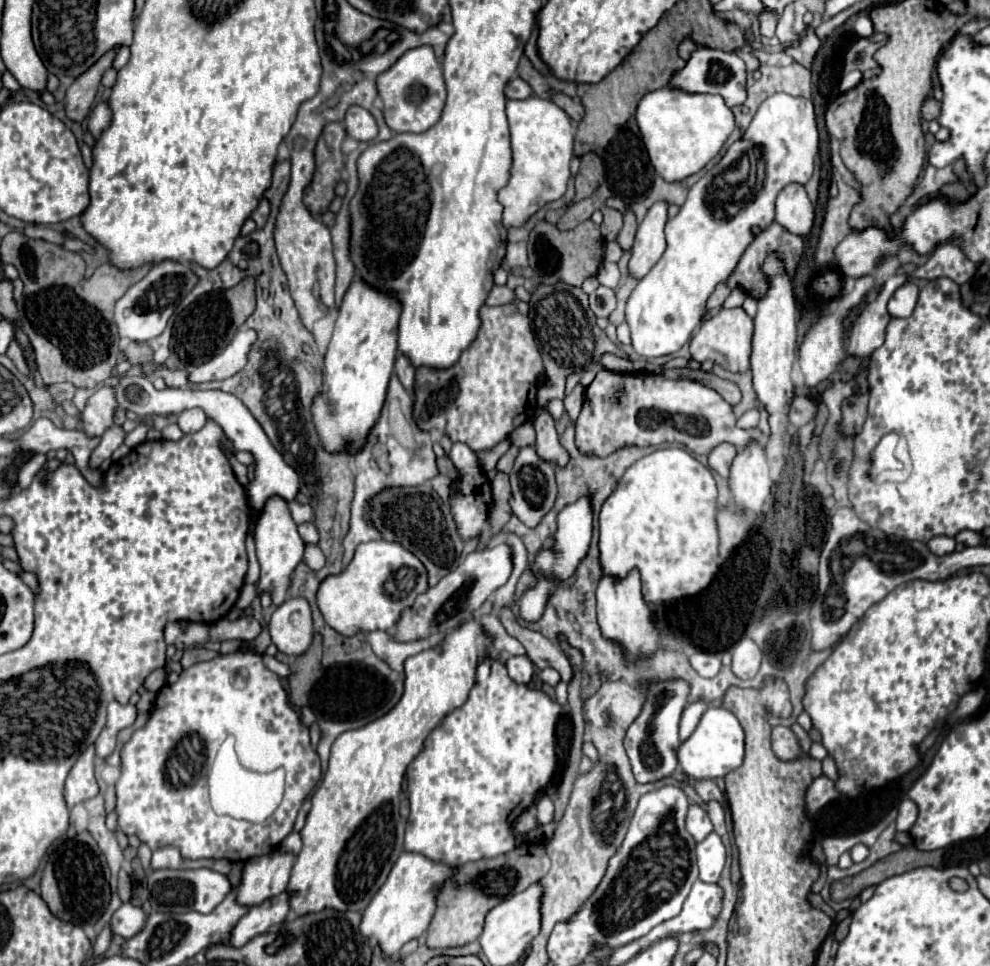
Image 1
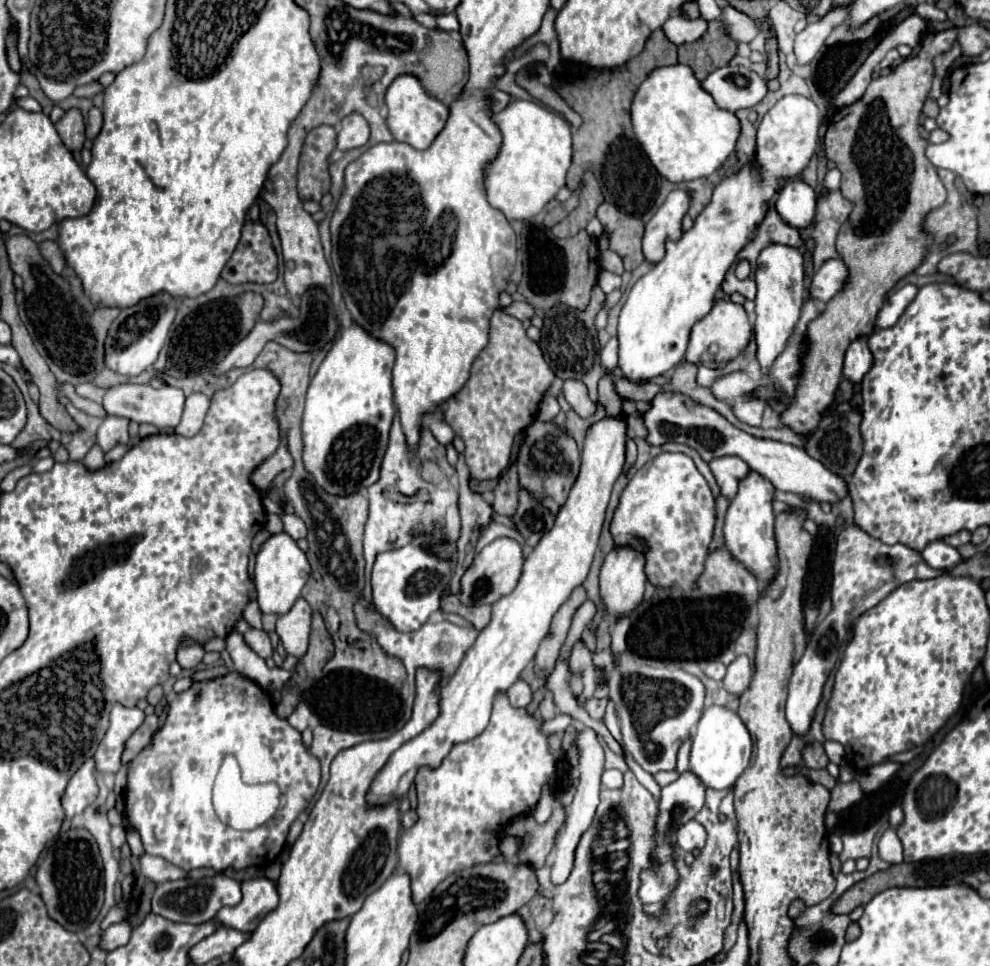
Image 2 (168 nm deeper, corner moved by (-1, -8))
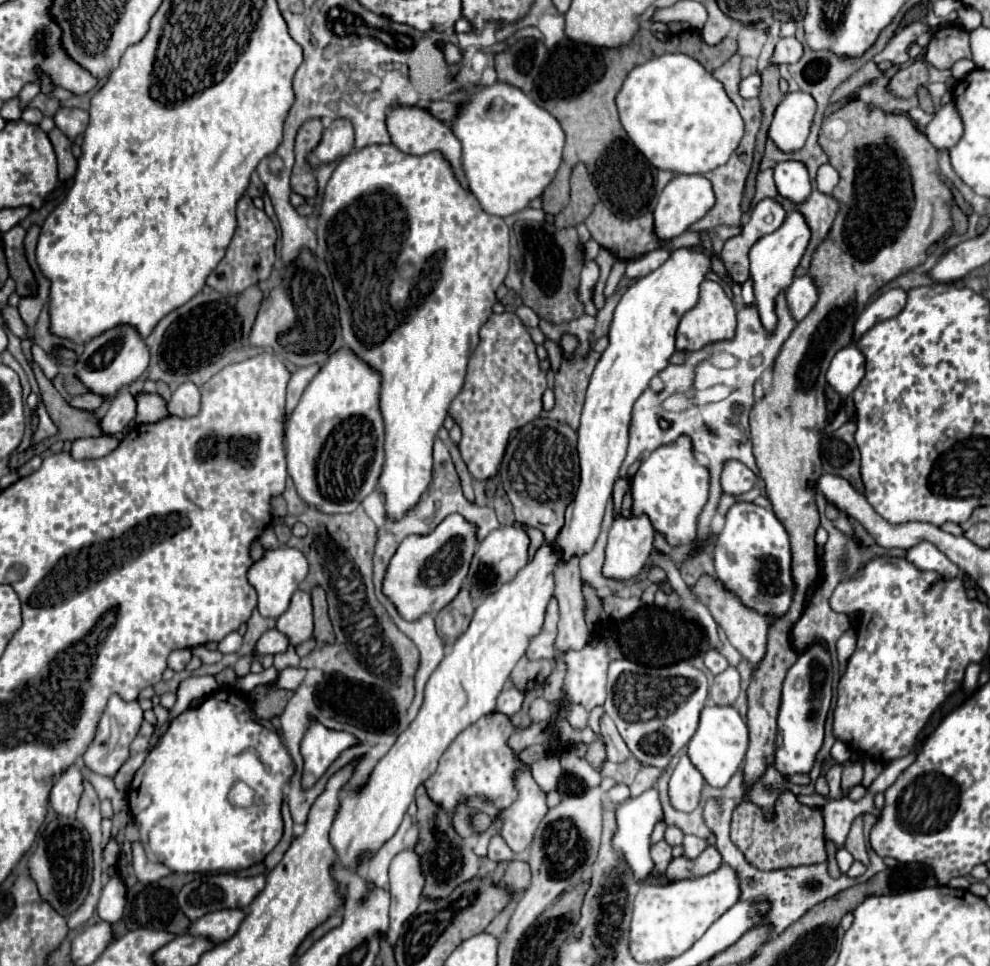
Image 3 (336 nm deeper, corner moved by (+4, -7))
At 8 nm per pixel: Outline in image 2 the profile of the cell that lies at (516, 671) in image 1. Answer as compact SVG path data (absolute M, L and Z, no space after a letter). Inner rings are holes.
M518 680L512 690L508 690L508 700L514 708L526 708L528 702L532 700L532 690L524 680Z

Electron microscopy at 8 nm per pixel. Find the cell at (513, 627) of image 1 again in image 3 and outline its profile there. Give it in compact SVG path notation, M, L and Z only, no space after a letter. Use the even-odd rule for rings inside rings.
M603 715L599 719L599 727L601 727L601 735L603 735L603 741L605 741L605 749L607 749L607 759L609 761L625 761L631 757L627 745L623 743L623 739L619 737L617 729L615 729L615 723L611 721L611 717Z

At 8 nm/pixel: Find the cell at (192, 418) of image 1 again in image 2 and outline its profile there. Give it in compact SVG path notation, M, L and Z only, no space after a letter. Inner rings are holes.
M196 392L196 396L188 396L186 404L184 404L182 422L176 426L176 434L182 434L182 436L196 434L204 424L208 406L210 406L210 400L206 396L202 396L200 392Z

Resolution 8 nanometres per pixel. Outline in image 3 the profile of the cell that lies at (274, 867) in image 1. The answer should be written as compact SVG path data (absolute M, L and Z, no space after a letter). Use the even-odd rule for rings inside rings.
M221 909L215 913L207 913L205 917L191 923L191 935L209 937L215 943L227 941L239 929L239 921L243 921L243 909Z

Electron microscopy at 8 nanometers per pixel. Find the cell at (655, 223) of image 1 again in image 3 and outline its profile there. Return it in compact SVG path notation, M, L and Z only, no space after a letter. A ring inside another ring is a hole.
M677 175L673 181L667 183L653 211L655 237L659 241L667 241L681 235L685 229L689 229L691 223L699 221L713 207L713 203L715 203L715 195L713 195L711 183L703 175Z

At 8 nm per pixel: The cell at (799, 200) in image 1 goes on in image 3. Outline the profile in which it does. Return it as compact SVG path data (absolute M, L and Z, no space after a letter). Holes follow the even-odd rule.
M785 161L777 163L775 167L775 185L781 197L789 199L791 203L803 203L811 195L811 181L809 173L803 163L799 161Z

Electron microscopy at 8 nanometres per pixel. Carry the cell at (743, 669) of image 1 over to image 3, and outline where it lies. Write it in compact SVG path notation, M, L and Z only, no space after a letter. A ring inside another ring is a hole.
M727 667L723 673L719 673L715 677L715 683L711 687L711 701L715 705L731 705L741 689L741 679L739 679L739 671L735 667Z

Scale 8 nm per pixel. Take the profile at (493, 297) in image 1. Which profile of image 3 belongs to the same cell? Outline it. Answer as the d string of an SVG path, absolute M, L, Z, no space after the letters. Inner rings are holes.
M525 305L517 307L515 315L517 315L517 317L523 321L523 325L527 325L527 327L537 327L537 323L539 323L539 317L537 317L537 313L535 313L533 309L525 307Z

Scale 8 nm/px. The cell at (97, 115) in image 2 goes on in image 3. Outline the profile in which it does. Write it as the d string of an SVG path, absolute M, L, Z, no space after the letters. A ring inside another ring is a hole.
M59 109L55 113L55 125L71 139L85 133L87 121L89 121L89 113L83 109Z

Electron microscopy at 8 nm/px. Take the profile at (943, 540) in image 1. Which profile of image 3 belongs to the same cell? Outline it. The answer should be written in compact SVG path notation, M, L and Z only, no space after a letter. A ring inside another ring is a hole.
M921 541L915 547L911 547L907 551L907 561L911 561L917 569L935 571L945 579L953 579L959 575L959 567L929 541Z

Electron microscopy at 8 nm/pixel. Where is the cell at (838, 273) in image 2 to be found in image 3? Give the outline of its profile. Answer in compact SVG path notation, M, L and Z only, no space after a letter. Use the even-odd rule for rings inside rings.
M811 275L797 277L791 283L791 287L785 291L785 295L787 295L787 303L795 321L801 321L819 299L819 291L815 289L815 279Z

